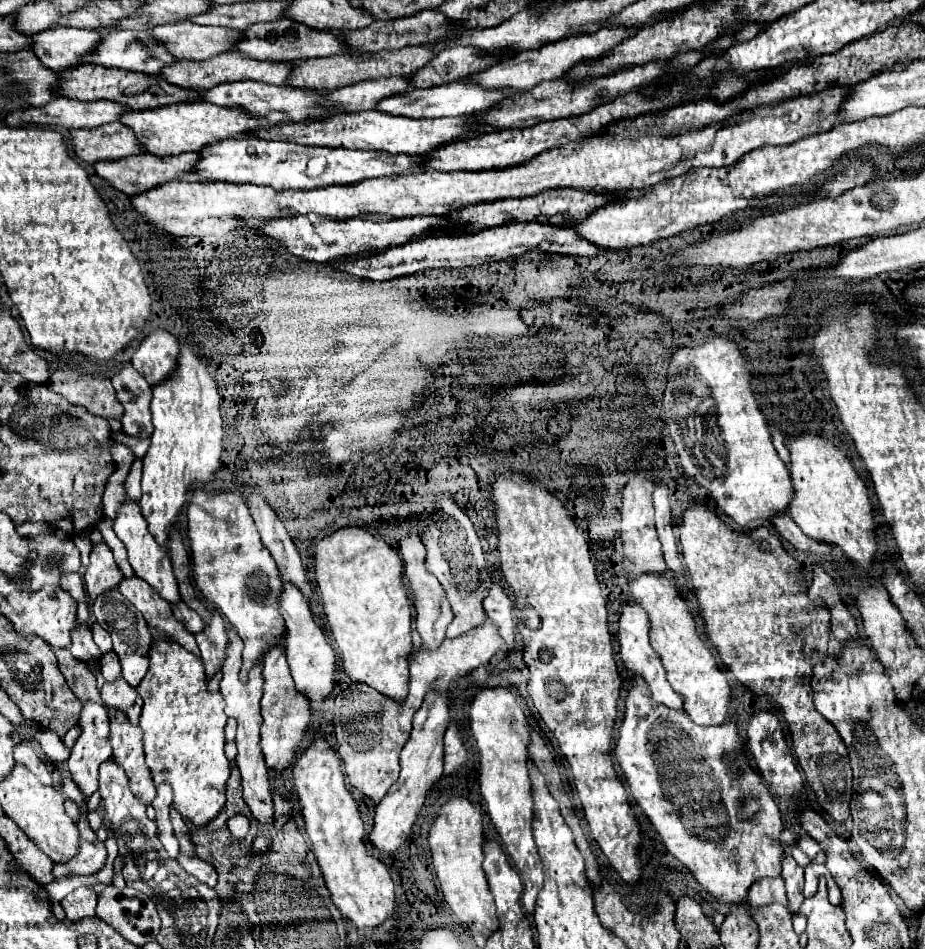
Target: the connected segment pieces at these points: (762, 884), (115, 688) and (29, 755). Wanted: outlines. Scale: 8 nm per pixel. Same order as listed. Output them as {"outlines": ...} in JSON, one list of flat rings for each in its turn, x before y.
{"outlines":[[[764,877,756,881,748,891,748,905,752,909,760,909,766,905,784,905,788,907,788,897,784,889,782,877]],[[118,677,112,683,104,683,104,687,100,689,100,695,108,707,124,711,132,723,138,723,142,701,140,701,140,695,136,693,136,689,132,685,128,685,124,677]],[[20,743,20,745,16,745,16,749,14,749,14,759,18,761,18,763,22,763,22,765,28,765,28,769,32,769,32,773,34,775,38,775,40,779,50,779,50,773,48,773,48,769,46,769,46,765,42,763,42,759,32,751,32,747,28,745,28,743]]]}

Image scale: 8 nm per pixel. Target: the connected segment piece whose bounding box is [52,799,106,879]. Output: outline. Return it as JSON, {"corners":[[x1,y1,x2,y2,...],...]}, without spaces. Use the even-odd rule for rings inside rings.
{"corners":[[86,799,82,801,82,805,78,807,80,809,80,817,78,817,78,833,80,833,80,849,76,851,76,857,72,857,72,861,68,861,68,865,56,865,52,869,54,871,54,877,60,879,62,875,90,875,90,873,96,873,104,861,106,861,106,849,104,849,104,843,100,843,94,835,94,831,90,829,88,825,88,819,86,819]]}

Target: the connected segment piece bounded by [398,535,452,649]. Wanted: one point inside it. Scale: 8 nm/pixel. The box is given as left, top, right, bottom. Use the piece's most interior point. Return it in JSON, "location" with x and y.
{"location":[433,613]}

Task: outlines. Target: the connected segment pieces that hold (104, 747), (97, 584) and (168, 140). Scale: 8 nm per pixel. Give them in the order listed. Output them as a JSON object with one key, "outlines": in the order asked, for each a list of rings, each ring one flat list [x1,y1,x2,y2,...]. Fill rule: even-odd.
{"outlines":[[[84,701,82,711,80,711,80,721,78,721,82,733,70,751,68,769,74,777,74,783,80,787,80,791,86,797,98,789,98,767,100,767,100,763,112,755,112,749,108,745,108,721,110,721,110,715,108,715,106,705,94,703,94,701]],[[98,541,92,545,90,551,90,565,84,573,84,585,86,585,86,593,94,599,100,593,104,593,110,587,116,587,122,579,122,571,118,569,118,565,114,563,112,551,108,547,106,541]],[[206,101,200,103,180,103,180,105,166,105,160,109,144,109,144,111,130,111,122,117,122,123,134,129,136,137,144,145,144,149,152,155,180,155,188,151,200,151,204,145,212,145,216,141,242,137,244,133,252,133,252,129,268,127,268,121,262,117,252,117,252,113,240,107,220,107]]]}

